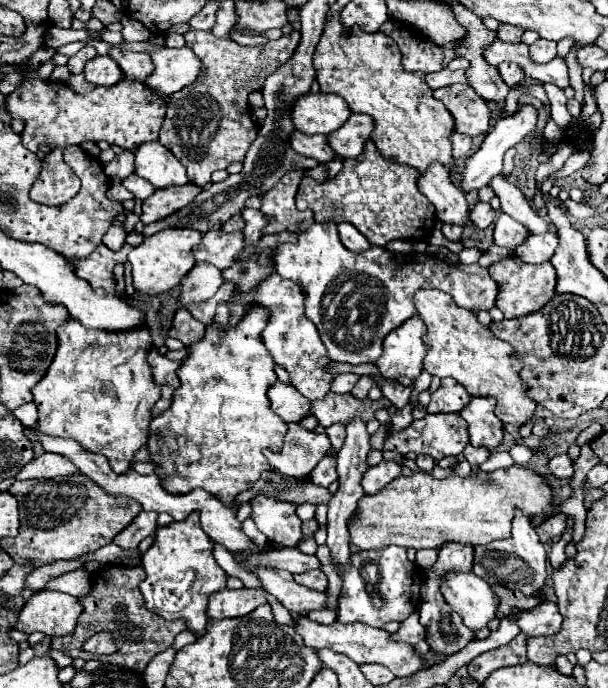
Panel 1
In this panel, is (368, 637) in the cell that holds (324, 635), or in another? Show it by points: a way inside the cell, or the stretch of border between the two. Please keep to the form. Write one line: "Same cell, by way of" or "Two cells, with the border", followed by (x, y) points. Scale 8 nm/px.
Same cell, by way of (346, 637)

